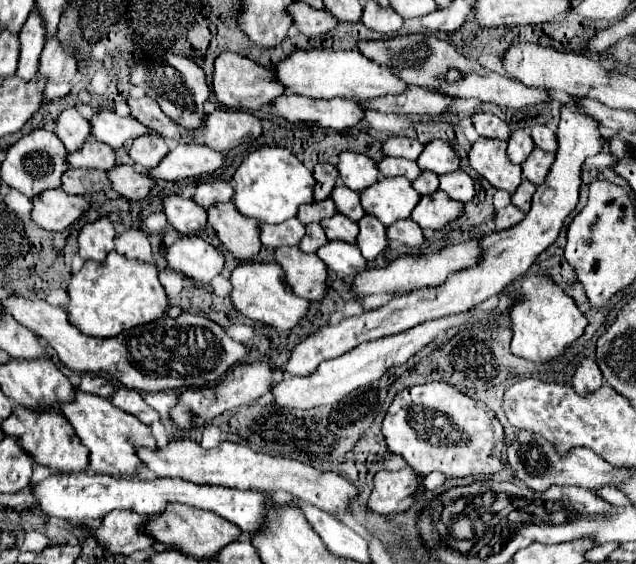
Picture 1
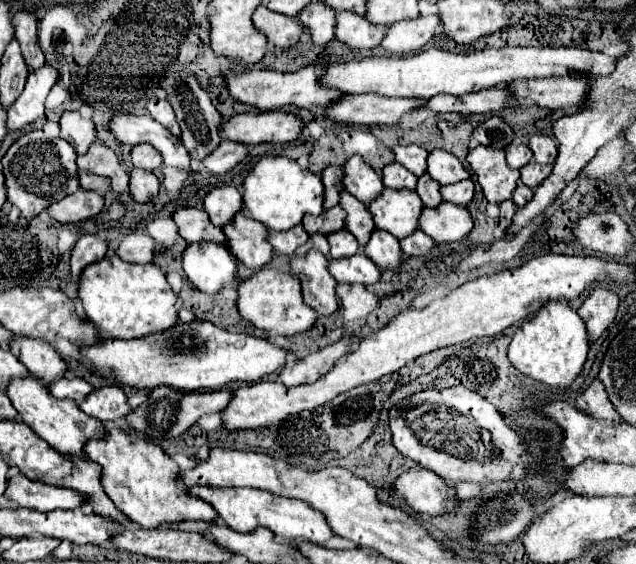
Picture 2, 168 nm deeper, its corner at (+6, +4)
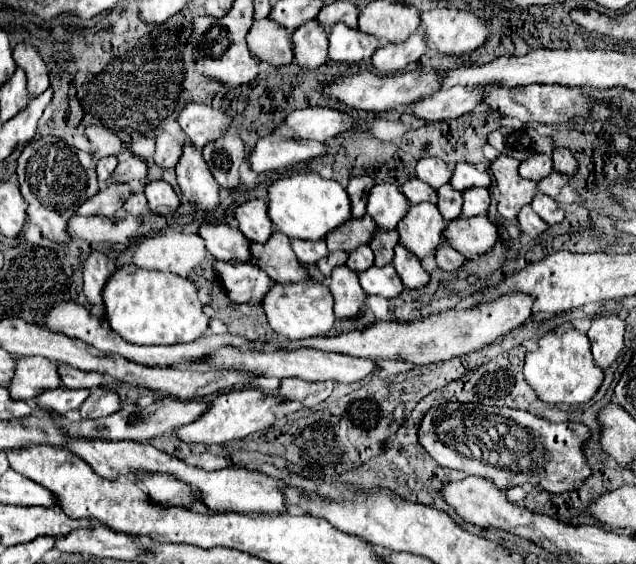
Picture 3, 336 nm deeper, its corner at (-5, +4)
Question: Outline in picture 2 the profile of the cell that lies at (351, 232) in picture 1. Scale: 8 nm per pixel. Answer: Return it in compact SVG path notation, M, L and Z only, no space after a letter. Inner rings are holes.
M344 227L344 229L338 229L338 231L332 231L328 235L328 241L330 241L330 257L344 257L344 255L354 255L358 253L358 241L356 237Z

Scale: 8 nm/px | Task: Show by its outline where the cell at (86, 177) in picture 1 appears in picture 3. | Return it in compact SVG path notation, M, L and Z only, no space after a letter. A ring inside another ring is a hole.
M135 155L129 159L121 161L113 173L113 181L119 183L131 183L131 181L141 181L147 177L147 163Z

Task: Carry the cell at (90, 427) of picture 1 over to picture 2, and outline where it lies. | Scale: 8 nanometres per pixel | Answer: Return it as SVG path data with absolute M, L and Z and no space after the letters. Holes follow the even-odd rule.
M106 427L104 437L100 439L90 439L84 445L84 453L100 463L102 467L102 487L106 491L106 495L114 501L114 505L128 517L132 519L132 523L138 523L142 529L158 529L162 525L174 525L174 523L182 523L182 521L208 521L214 523L218 519L216 511L212 505L204 503L202 499L196 499L192 495L188 495L186 487L182 487L178 483L178 465L160 449L160 445L138 437L132 429L122 429L122 427Z

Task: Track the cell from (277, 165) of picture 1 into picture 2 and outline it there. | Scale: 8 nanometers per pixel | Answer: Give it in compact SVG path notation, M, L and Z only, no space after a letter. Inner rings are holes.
M262 157L248 177L244 179L244 209L248 215L256 221L262 221L268 229L274 231L284 231L288 227L294 227L302 221L304 213L310 215L320 215L324 211L322 201L324 201L324 187L318 175L302 169L296 161L288 157Z

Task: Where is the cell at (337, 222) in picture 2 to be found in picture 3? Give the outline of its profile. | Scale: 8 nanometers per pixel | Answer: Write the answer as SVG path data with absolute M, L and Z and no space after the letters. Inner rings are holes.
M367 217L363 219L351 219L351 223L339 227L339 231L331 231L327 235L327 247L329 251L355 251L361 245L369 245L375 235L375 221Z

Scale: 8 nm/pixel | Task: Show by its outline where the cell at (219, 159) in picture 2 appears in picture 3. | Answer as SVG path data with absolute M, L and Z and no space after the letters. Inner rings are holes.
M279 133L263 137L253 155L247 159L253 171L277 171L289 169L297 163L311 163L315 159L323 159L329 153L325 143L319 141L303 141L303 139L287 139Z

